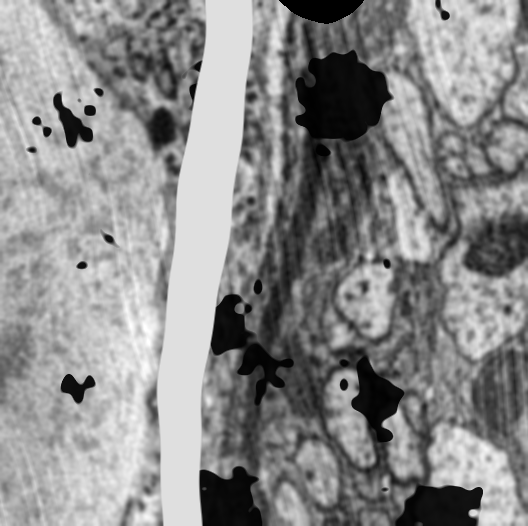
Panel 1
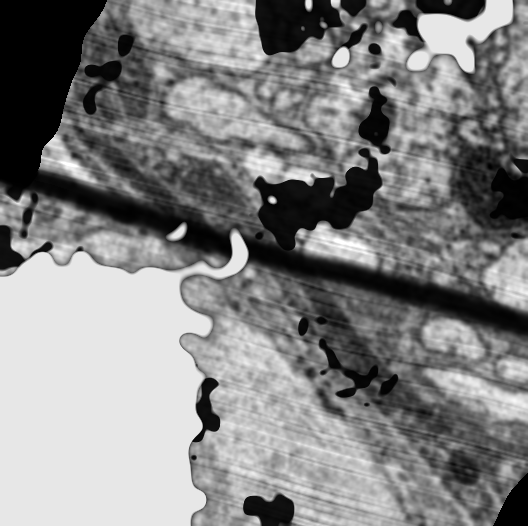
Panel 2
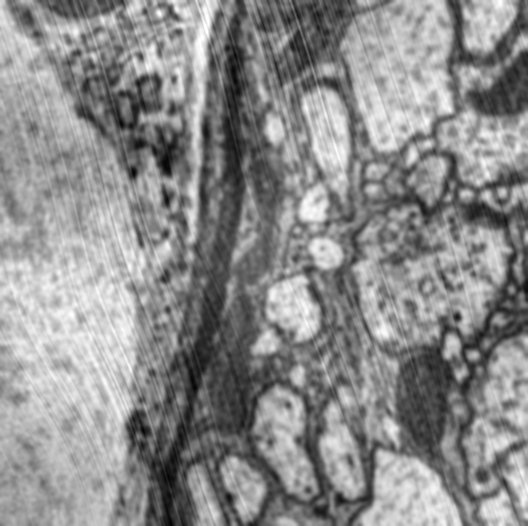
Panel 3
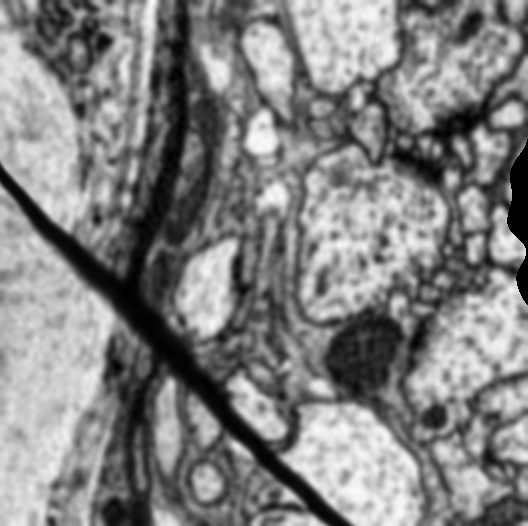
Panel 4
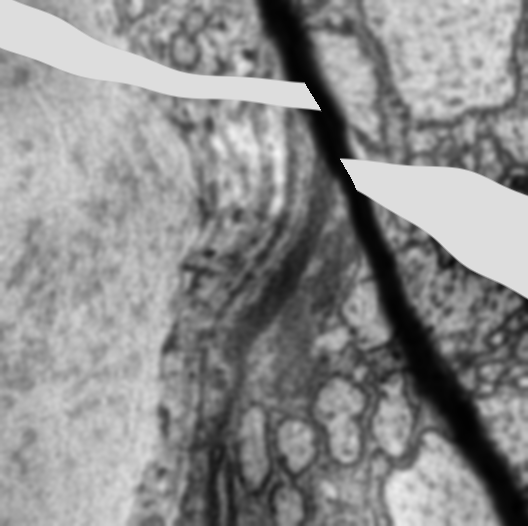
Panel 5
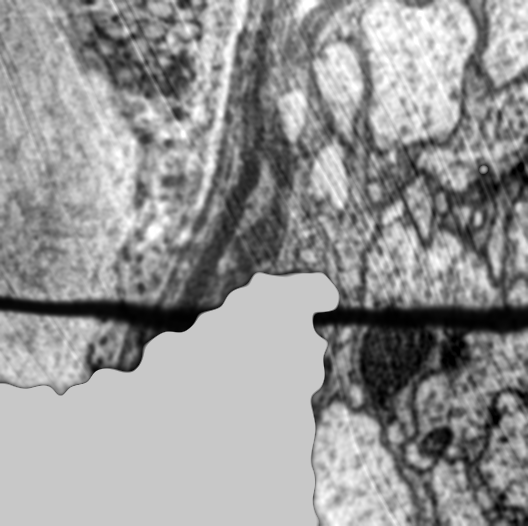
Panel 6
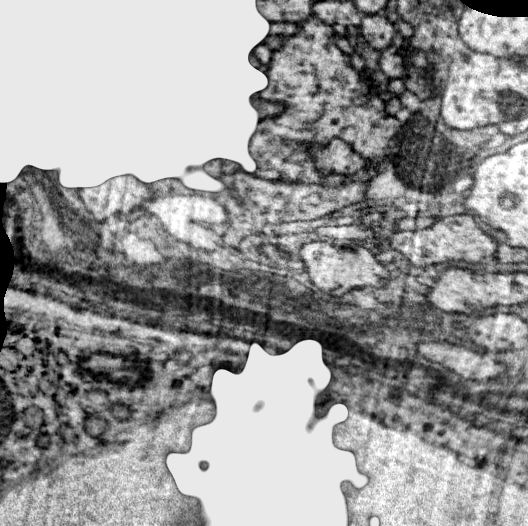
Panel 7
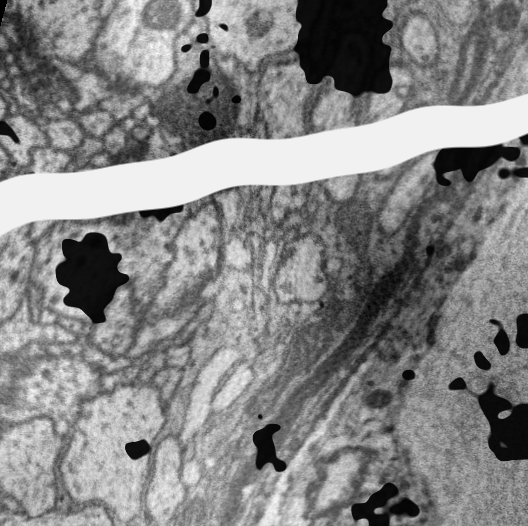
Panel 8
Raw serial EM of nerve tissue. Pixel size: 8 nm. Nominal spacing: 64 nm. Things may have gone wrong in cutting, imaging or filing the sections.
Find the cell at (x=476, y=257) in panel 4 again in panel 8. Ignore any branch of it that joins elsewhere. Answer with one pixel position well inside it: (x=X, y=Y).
(x=65, y=133)

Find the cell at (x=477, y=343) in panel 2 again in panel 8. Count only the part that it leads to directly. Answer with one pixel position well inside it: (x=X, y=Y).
(x=385, y=106)

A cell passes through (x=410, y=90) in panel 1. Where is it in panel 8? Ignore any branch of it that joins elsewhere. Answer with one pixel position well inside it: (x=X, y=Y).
(x=165, y=491)

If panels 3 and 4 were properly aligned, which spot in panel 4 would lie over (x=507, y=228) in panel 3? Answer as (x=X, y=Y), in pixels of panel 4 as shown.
(x=443, y=187)

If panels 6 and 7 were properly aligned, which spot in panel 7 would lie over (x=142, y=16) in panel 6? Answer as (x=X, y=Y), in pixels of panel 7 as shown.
(x=56, y=396)

